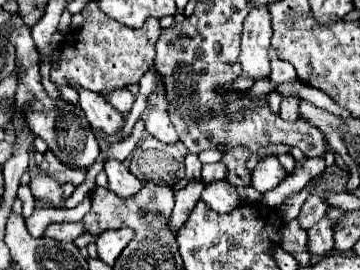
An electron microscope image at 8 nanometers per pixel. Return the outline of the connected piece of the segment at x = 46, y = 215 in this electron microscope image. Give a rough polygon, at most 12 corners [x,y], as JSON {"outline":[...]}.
{"outline":[[91,201],[73,209],[35,209],[25,219],[31,237],[43,237],[51,223],[81,221]]}

